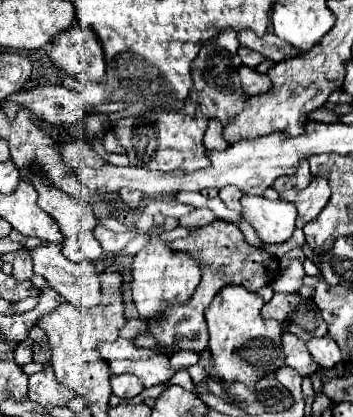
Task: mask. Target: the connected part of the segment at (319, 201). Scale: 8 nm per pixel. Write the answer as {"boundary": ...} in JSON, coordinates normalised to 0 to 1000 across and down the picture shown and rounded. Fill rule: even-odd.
{"boundary":[[[890,422],[878,446],[856,451],[856,456],[810,456],[805,465],[793,465],[793,475],[827,484],[844,504],[844,523],[839,523],[839,542],[856,547],[861,537],[873,537],[884,523],[895,523],[907,513],[907,504],[929,489],[935,475],[935,446],[929,432],[918,422]]]}

